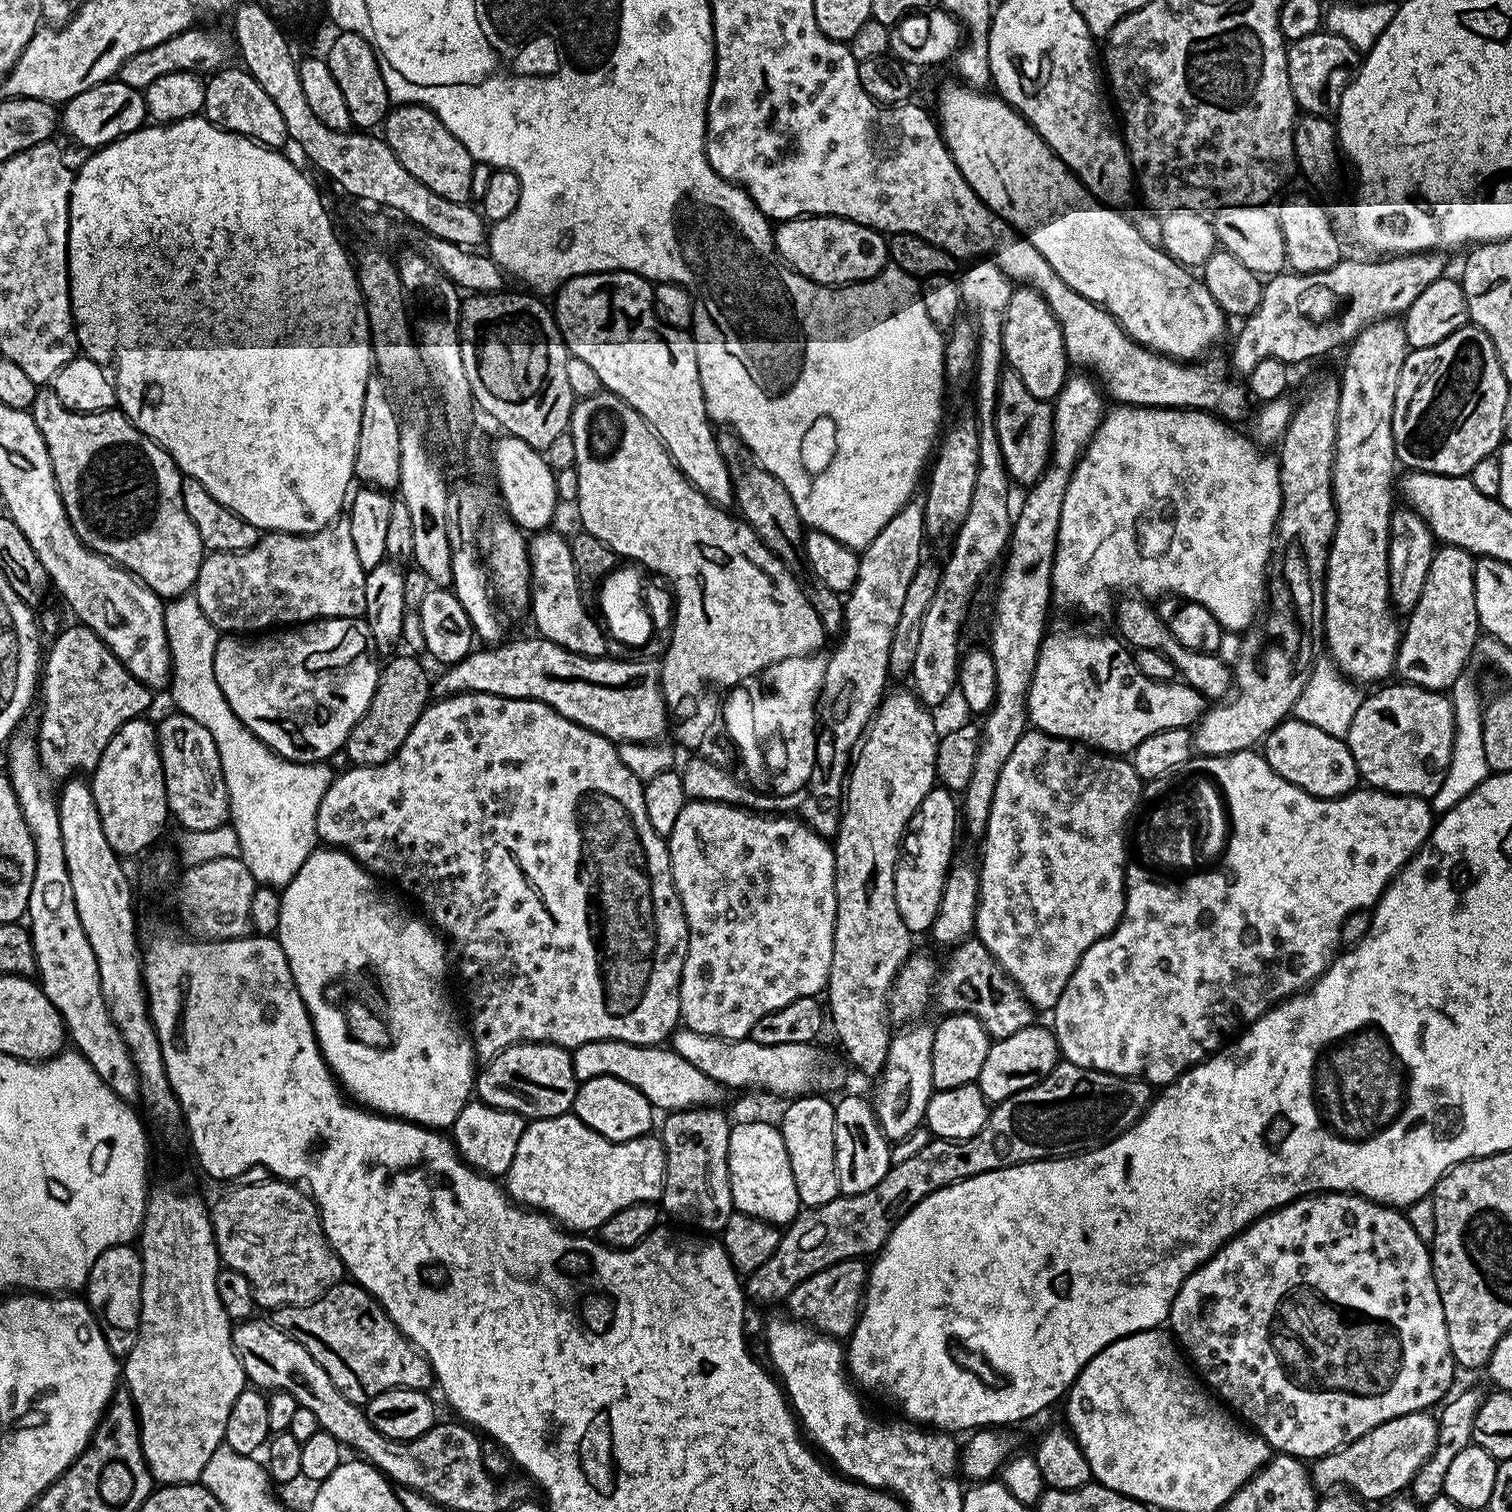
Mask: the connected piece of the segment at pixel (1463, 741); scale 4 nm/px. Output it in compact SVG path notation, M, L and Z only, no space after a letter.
M1468 678L1457 680L1450 689L1450 699L1454 706L1456 738L1446 782L1442 782L1442 790L1438 790L1438 794L1430 798L1433 813L1436 814L1449 812L1455 804L1465 800L1490 775L1484 749L1484 708L1482 700L1480 704L1480 696L1476 693L1475 686L1468 681Z

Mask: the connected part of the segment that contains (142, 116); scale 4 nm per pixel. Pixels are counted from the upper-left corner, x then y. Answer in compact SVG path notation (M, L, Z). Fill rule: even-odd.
M113 78L98 86L90 86L90 90L82 90L82 94L70 98L59 113L58 124L62 132L73 136L82 147L95 150L134 134L145 127L148 119L143 91L134 86L126 86L126 82Z

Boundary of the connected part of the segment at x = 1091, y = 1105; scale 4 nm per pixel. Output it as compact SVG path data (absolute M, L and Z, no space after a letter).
M1060 1062L1056 1065L1048 1077L1038 1082L1036 1085L1030 1086L1028 1089L1022 1090L1020 1093L1014 1094L1012 1097L1006 1098L1004 1101L997 1103L995 1107L989 1111L988 1124L982 1126L982 1130L978 1130L978 1134L974 1134L974 1138L966 1138L965 1140L938 1140L929 1139L926 1146L922 1146L922 1150L918 1150L918 1154L914 1154L914 1158L906 1158L906 1162L898 1162L889 1168L886 1178L882 1178L882 1182L878 1182L878 1186L874 1186L874 1190L866 1190L866 1194L861 1196L845 1196L843 1194L836 1196L830 1202L826 1202L817 1208L804 1208L800 1215L787 1225L786 1231L781 1235L778 1242L778 1250L774 1250L774 1254L766 1261L757 1272L751 1273L746 1280L746 1292L749 1297L752 1296L760 1304L776 1304L787 1301L788 1296L802 1282L806 1282L806 1278L810 1278L814 1274L818 1274L818 1270L826 1270L830 1265L837 1264L843 1260L855 1260L857 1258L867 1257L867 1252L871 1254L879 1253L888 1241L888 1235L894 1230L894 1226L899 1222L902 1216L918 1202L922 1202L922 1198L926 1198L931 1192L942 1190L946 1186L956 1184L959 1180L966 1178L974 1178L978 1174L986 1174L995 1168L1005 1168L1006 1166L1018 1166L1026 1162L1034 1162L1035 1160L1050 1160L1057 1156L1075 1156L1077 1152L1086 1152L1089 1148L1101 1148L1108 1141L1113 1140L1115 1136L1120 1136L1123 1132L1127 1132L1130 1126L1134 1126L1136 1121L1143 1116L1145 1110L1154 1099L1153 1089L1147 1080L1134 1076L1115 1076L1109 1072L1099 1072L1093 1068L1083 1068L1082 1066L1074 1066L1067 1062Z

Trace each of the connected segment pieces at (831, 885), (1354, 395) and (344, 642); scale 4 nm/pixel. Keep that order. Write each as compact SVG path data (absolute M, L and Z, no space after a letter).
M697 800L685 803L672 835L667 837L668 857L672 863L672 881L688 923L688 957L680 979L680 1019L683 1027L698 1034L710 1034L723 1040L747 1040L758 1018L794 1002L800 996L819 997L827 989L836 929L836 854L833 845L803 819L781 814L761 814L720 800Z
M1385 318L1366 326L1351 344L1347 345L1348 357L1344 360L1344 376L1339 377L1340 401L1338 402L1338 426L1336 427L1336 453L1334 454L1334 470L1332 471L1332 493L1336 503L1336 529L1332 535L1332 545L1328 547L1328 565L1324 571L1324 640L1328 643L1327 655L1340 672L1360 686L1379 685L1387 681L1393 675L1396 666L1396 652L1400 649L1400 638L1402 635L1401 625L1396 625L1397 617L1390 603L1388 593L1388 542L1390 530L1390 518L1394 511L1392 504L1392 488L1394 492L1394 481L1397 479L1398 461L1396 458L1396 447L1394 446L1394 434L1392 433L1392 419L1394 418L1394 394L1398 394L1398 374L1402 374L1404 360L1409 354L1408 339L1404 333L1403 323L1396 318Z
M329 616L317 618L311 622L300 622L295 626L285 627L283 630L272 630L267 634L224 634L216 641L214 650L214 678L218 678L218 686L234 714L248 727L260 743L265 744L270 750L274 750L282 758L302 762L303 764L315 764L327 761L327 756L332 756L343 749L348 741L348 731L362 718L366 706L370 706L370 698L374 694L374 686L378 675L377 653L374 651L372 635L368 624L359 616Z

